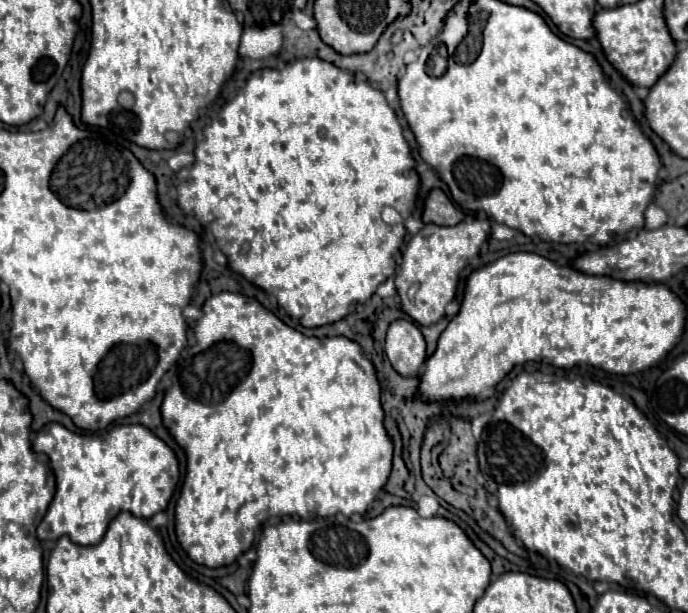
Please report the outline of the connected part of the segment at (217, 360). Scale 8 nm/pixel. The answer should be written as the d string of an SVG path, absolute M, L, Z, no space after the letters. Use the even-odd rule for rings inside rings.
M217 293L209 297L203 305L203 317L195 325L195 337L197 345L187 347L181 353L181 359L171 367L171 387L165 393L161 415L163 423L175 437L175 441L185 449L187 453L187 475L181 487L181 497L177 501L175 509L175 533L181 543L181 547L187 551L187 555L203 563L207 567L221 567L231 565L241 553L245 553L255 539L255 529L261 527L261 523L267 517L283 517L283 515L297 515L301 519L313 519L313 517L329 517L335 513L343 515L365 515L377 493L383 489L383 485L389 479L391 467L393 467L393 441L389 433L385 431L385 411L381 407L381 385L377 381L375 367L371 359L365 357L363 349L357 341L351 341L347 337L307 337L301 331L285 325L277 315L273 315L269 309L265 309L257 299L241 295L241 293Z

